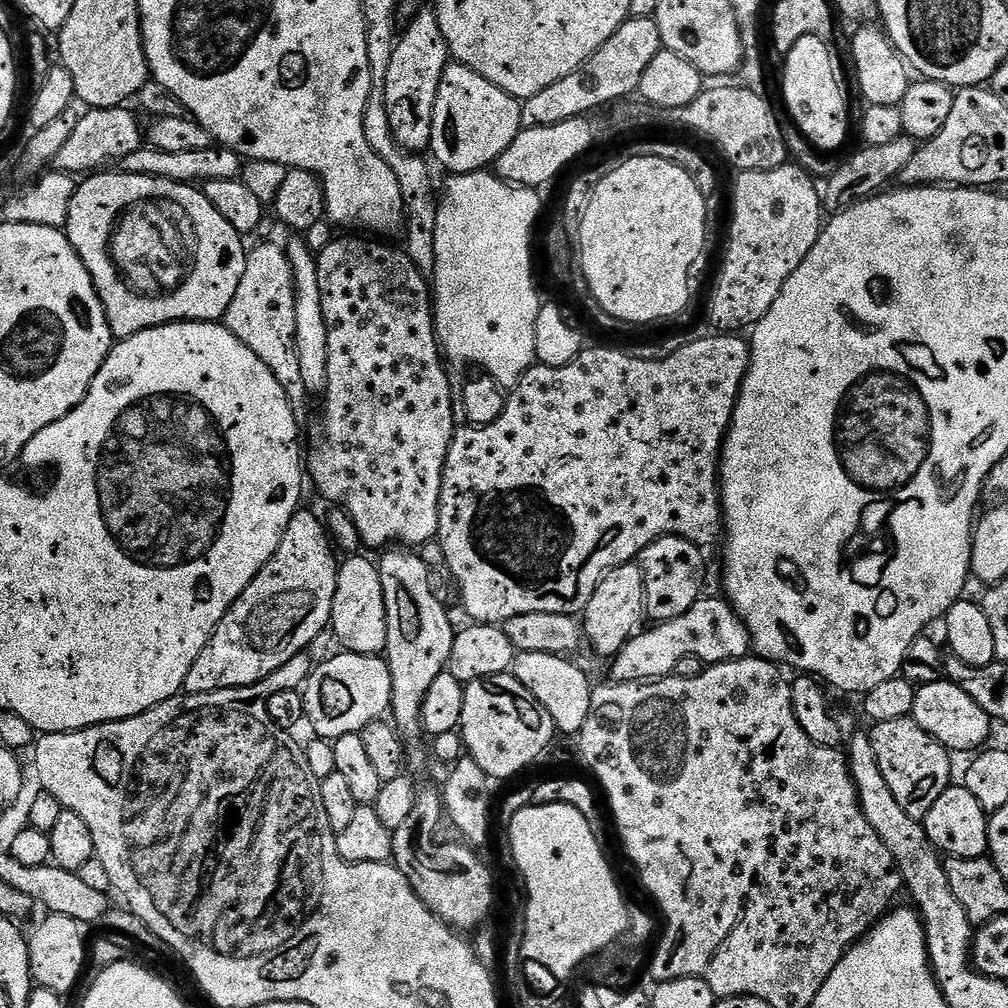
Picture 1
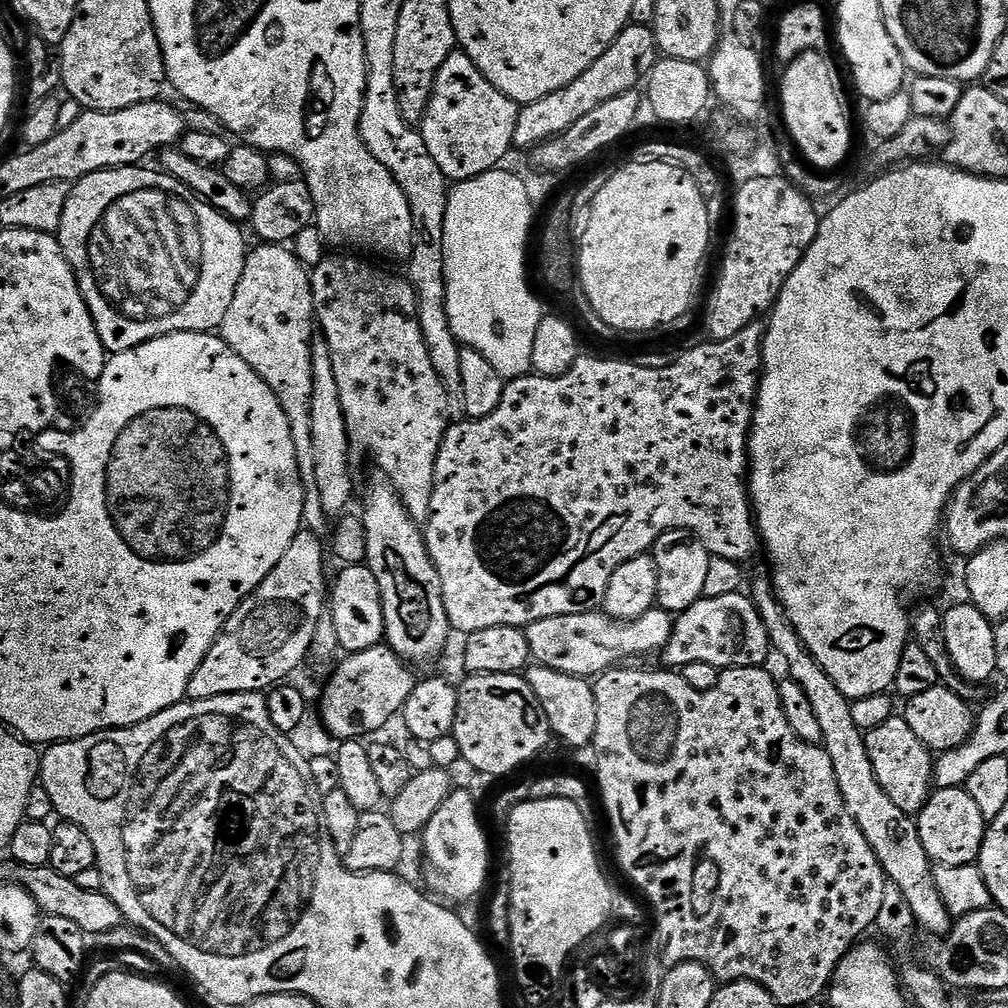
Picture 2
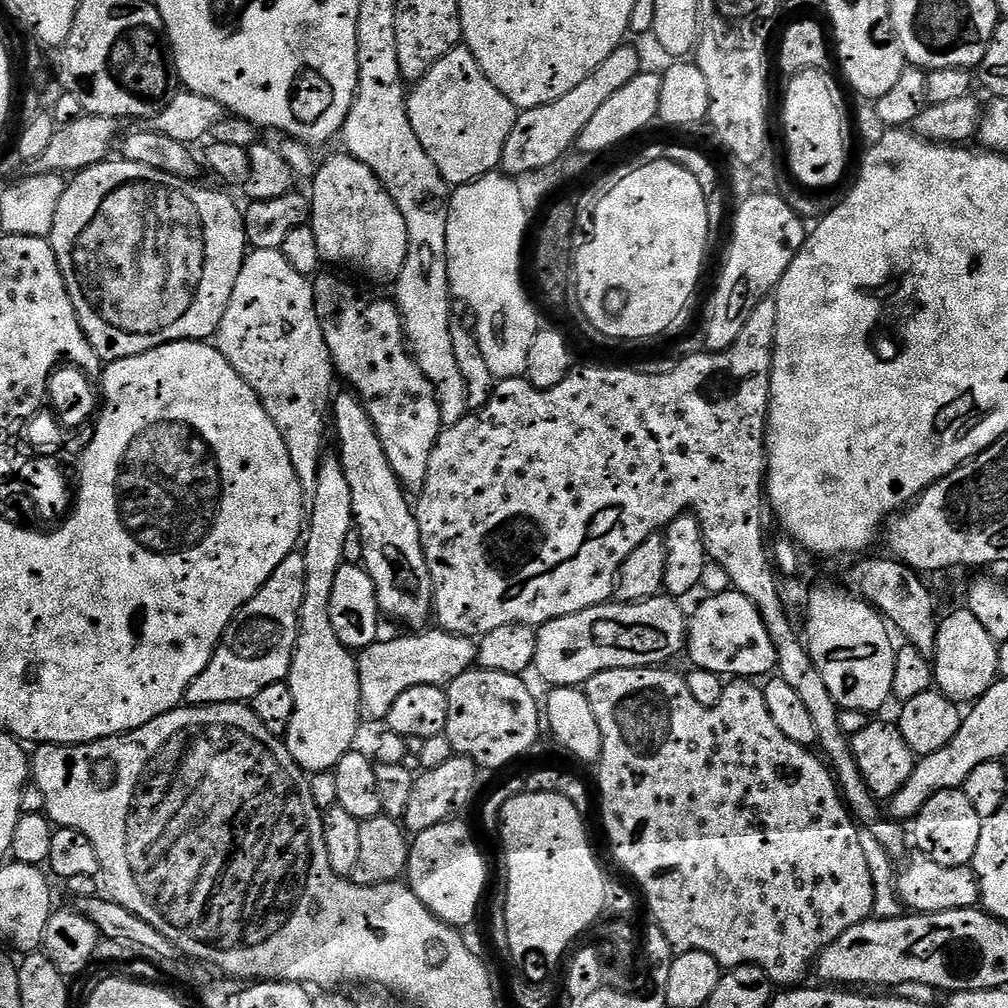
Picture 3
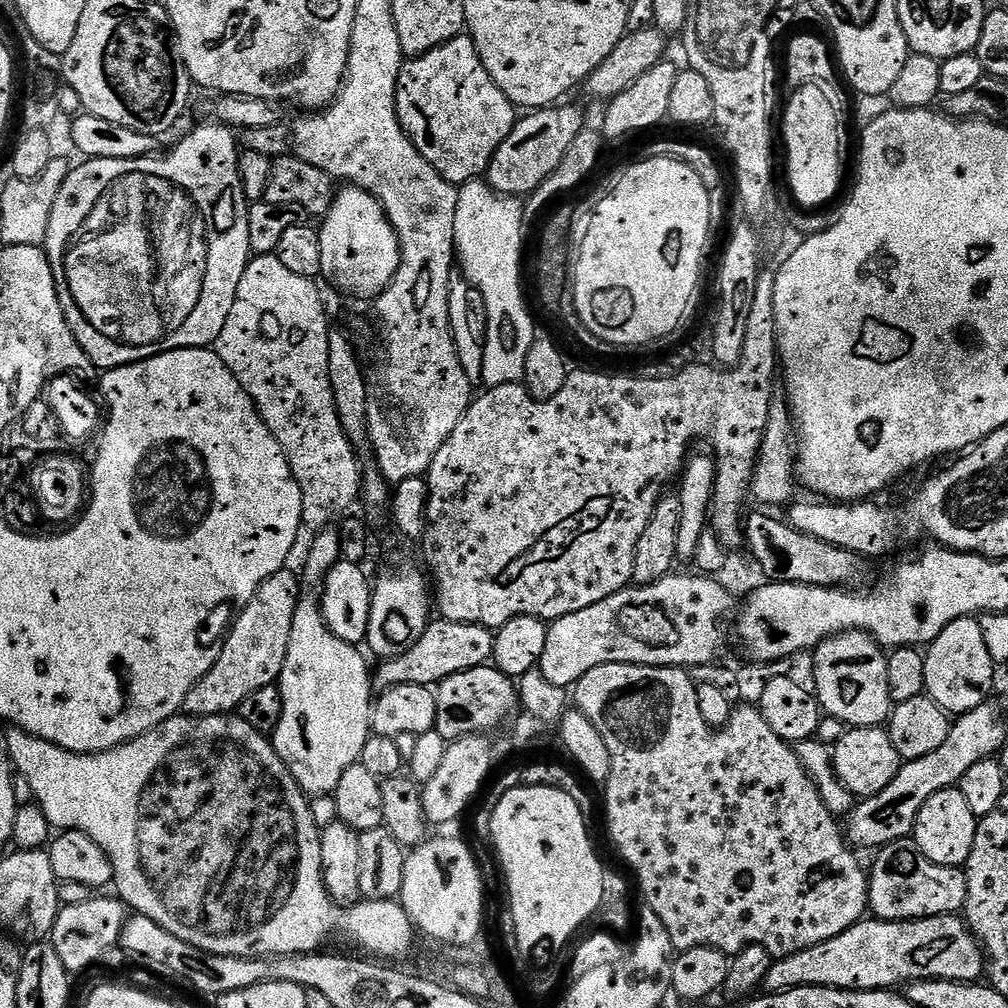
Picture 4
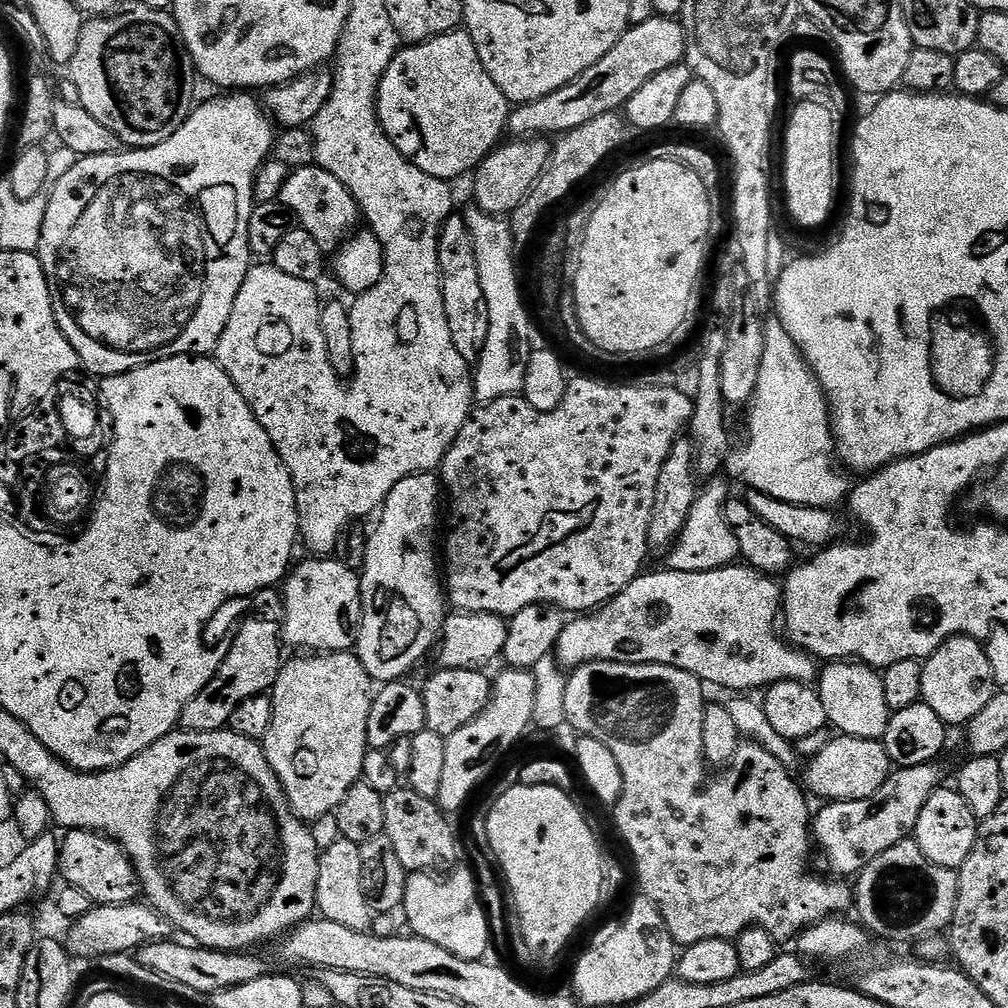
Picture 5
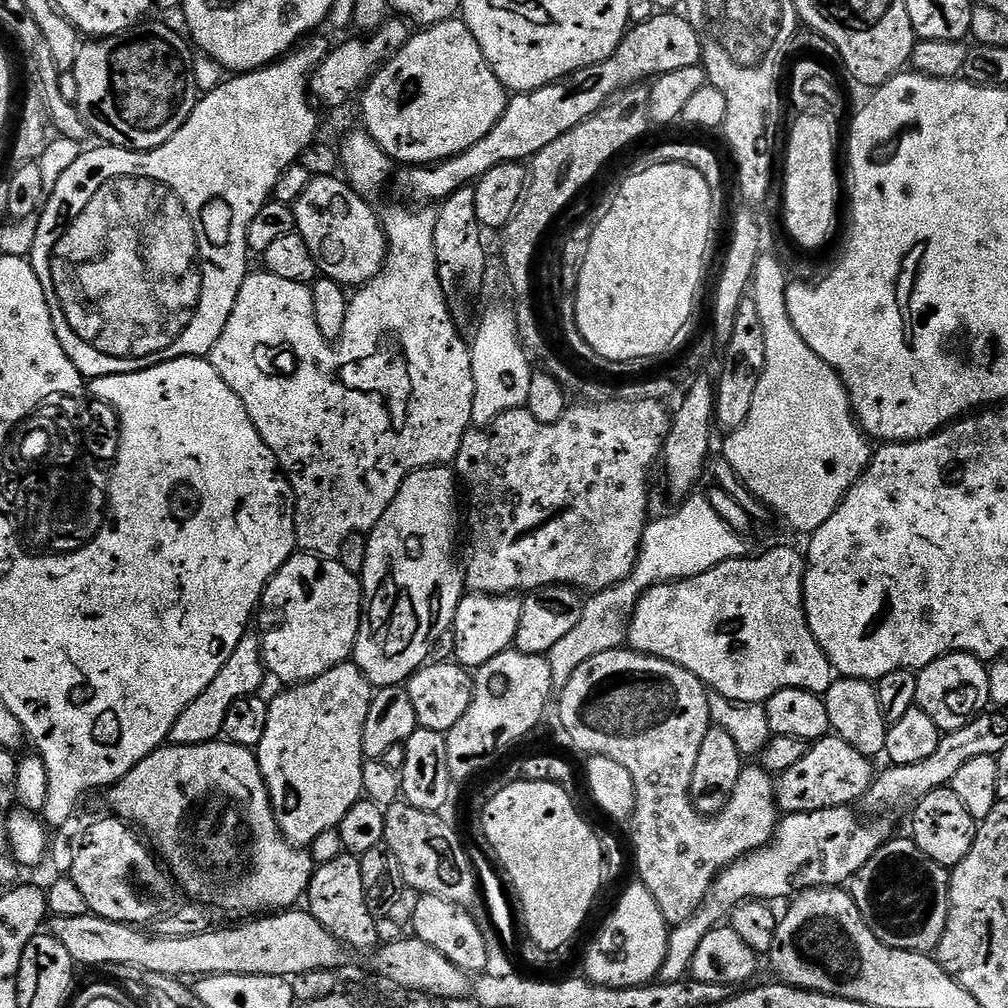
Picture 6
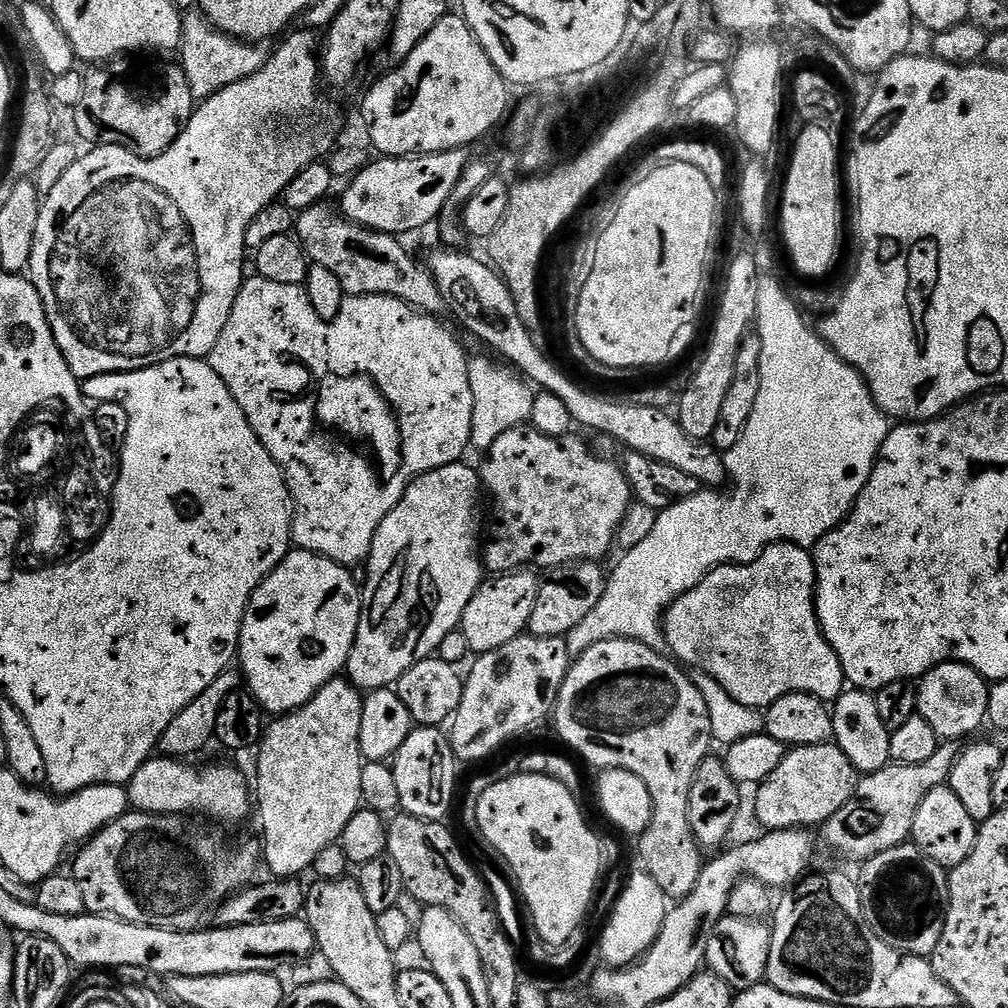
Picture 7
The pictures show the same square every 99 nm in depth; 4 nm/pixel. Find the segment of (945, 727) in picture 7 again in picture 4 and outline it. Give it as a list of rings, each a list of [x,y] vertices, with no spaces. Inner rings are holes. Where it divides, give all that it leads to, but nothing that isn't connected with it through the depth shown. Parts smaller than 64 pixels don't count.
[[[967,616],[958,618],[938,634],[924,652],[926,662],[926,695],[949,714],[969,712],[989,703],[992,687],[996,684],[998,665],[986,650],[986,638],[982,638],[979,619]]]

